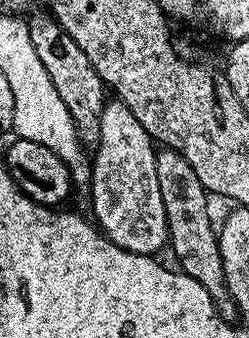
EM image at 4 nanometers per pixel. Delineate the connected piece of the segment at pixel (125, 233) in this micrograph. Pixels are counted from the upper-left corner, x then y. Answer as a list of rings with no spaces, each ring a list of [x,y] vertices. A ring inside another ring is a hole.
[[[108,98],[103,105],[99,122],[99,144],[93,148],[95,163],[89,167],[89,192],[91,191],[91,211],[100,231],[121,249],[138,255],[158,256],[159,250],[168,246],[167,222],[165,221],[165,201],[161,201],[161,185],[157,182],[157,144],[151,134],[129,113],[129,109],[119,99]]]

